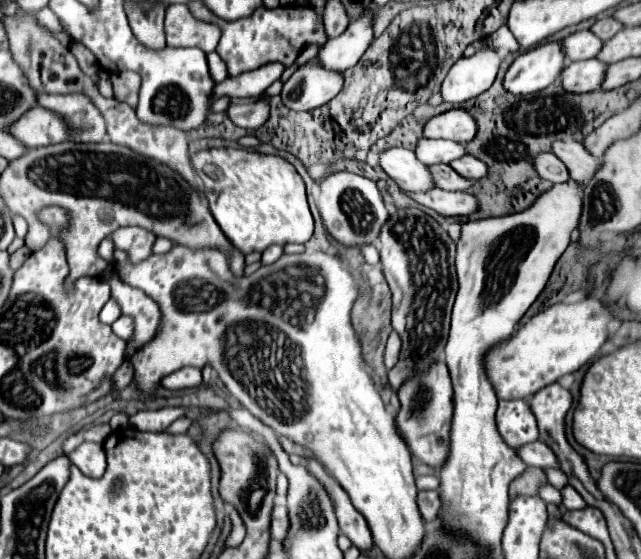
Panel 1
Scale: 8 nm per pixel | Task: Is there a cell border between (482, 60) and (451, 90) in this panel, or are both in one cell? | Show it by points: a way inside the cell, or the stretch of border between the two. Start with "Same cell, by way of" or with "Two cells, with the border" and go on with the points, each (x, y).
Same cell, by way of (463, 76)

